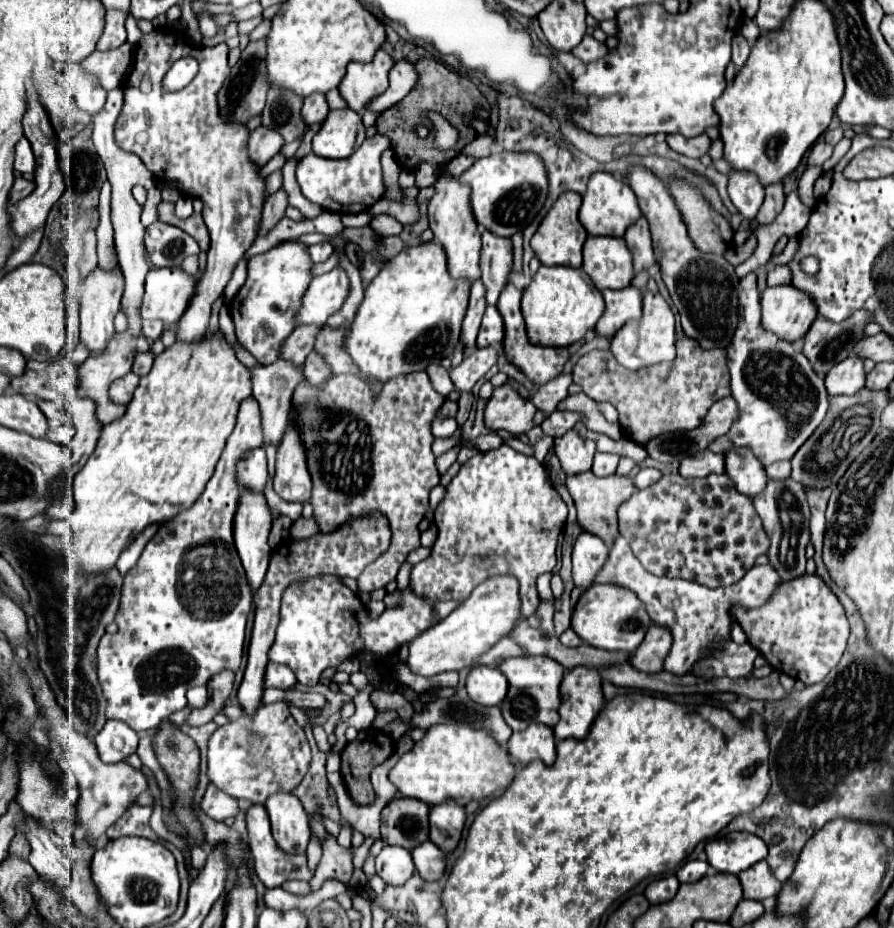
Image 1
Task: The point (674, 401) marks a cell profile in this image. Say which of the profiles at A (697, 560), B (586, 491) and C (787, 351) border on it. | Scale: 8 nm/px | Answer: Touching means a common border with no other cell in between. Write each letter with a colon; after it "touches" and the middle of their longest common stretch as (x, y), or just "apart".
A: apart
B: apart
C: touches (728, 371)

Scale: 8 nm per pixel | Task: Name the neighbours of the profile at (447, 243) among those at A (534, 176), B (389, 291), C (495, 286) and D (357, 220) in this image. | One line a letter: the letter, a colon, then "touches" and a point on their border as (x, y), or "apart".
A: touches (469, 203)
B: touches (446, 264)
C: touches (480, 254)
D: apart

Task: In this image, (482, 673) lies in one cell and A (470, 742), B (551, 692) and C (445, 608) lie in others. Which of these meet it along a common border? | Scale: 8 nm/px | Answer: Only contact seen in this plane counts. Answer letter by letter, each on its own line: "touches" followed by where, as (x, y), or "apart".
A: apart
B: touches (508, 685)
C: apart

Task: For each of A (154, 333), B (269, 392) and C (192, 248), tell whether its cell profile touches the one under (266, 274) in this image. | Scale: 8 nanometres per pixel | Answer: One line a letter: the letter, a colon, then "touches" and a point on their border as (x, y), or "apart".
A: apart
B: touches (268, 363)
C: apart

